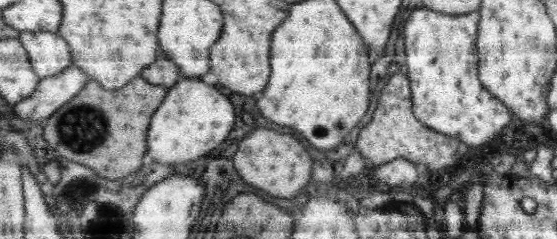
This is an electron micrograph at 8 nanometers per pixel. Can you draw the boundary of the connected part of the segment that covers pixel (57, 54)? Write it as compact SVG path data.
M54 31L22 32L21 39L30 52L35 71L41 79L65 73L74 65L70 42Z

